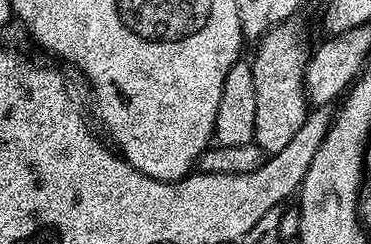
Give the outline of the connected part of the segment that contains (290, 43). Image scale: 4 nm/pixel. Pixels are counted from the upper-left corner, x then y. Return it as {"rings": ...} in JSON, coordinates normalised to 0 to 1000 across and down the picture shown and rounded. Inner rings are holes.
{"rings":[[[776,82],[722,123],[695,160],[687,238],[674,242],[677,324],[687,365],[687,549],[682,574],[706,607],[712,635],[752,631],[757,607],[790,574],[801,525],[822,508],[833,422],[819,369],[817,320],[833,234],[827,156],[795,82]]]}

